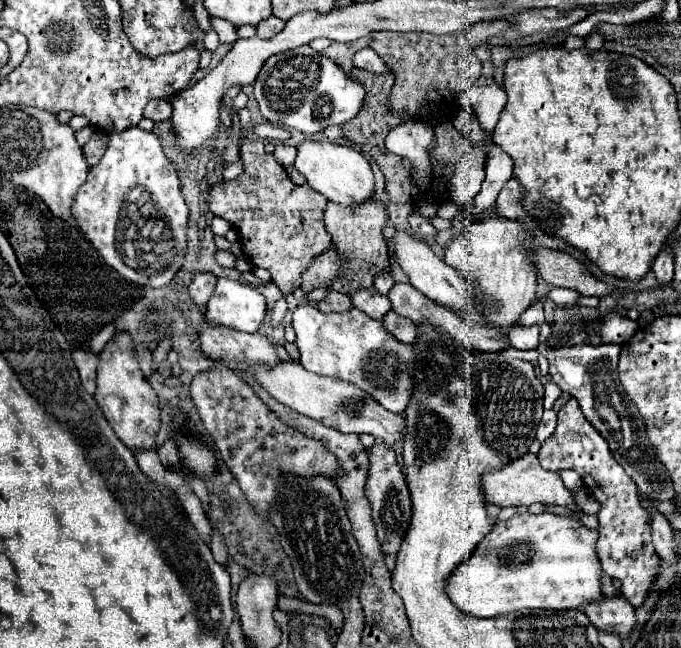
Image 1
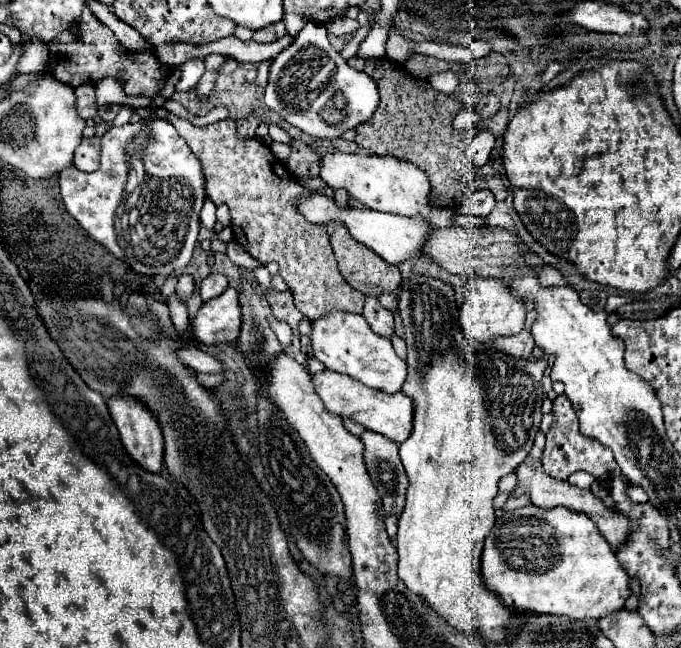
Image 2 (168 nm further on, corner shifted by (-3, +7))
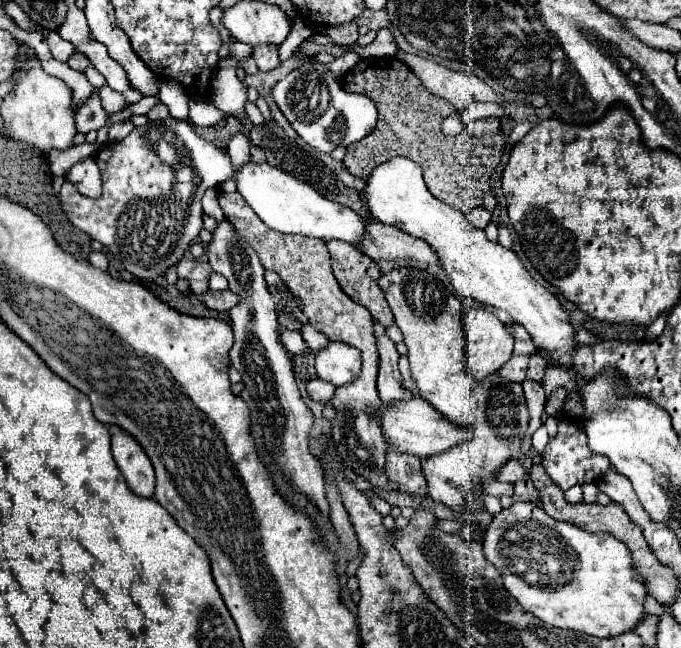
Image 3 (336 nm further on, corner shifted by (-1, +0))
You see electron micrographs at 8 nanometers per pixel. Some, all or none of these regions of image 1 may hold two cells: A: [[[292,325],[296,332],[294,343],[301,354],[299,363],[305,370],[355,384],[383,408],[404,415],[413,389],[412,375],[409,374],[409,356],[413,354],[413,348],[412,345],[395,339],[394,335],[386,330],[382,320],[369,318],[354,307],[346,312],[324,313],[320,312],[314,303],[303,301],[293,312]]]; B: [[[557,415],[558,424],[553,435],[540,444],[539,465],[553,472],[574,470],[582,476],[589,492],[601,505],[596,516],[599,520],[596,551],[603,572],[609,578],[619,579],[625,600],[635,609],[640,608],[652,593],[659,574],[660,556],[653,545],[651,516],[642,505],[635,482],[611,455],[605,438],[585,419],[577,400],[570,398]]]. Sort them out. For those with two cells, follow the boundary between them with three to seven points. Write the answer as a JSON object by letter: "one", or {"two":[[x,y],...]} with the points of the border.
{"A":"one","B":"one"}

